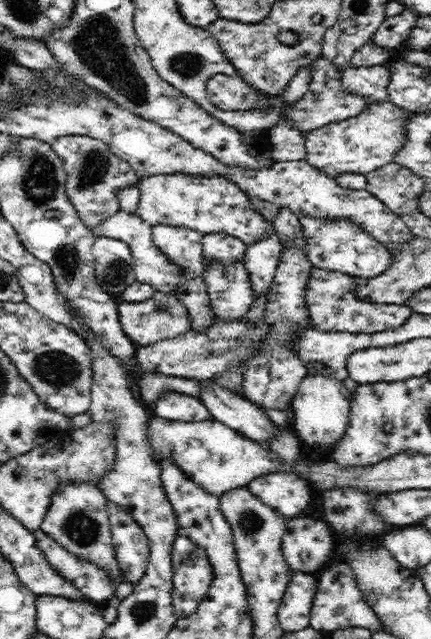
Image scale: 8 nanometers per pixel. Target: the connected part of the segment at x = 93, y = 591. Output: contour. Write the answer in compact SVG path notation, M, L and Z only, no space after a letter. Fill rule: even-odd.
M42 529L33 534L36 546L41 550L41 553L45 556L53 571L65 579L65 581L73 584L81 592L81 595L101 603L104 603L113 596L113 582L109 582L105 571L67 551L60 543L55 541L54 537L46 534Z

